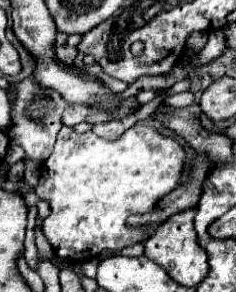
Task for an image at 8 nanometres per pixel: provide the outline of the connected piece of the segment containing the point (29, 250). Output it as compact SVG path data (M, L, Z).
M28 207L28 222L26 227L26 236L24 241L24 257L27 264L33 270L36 270L38 267L38 251L35 244L35 219L38 215L38 211L35 207Z

